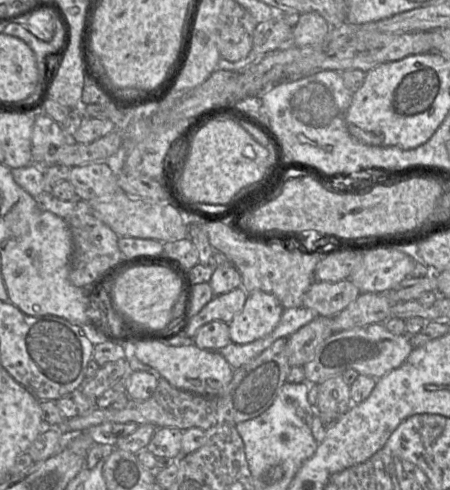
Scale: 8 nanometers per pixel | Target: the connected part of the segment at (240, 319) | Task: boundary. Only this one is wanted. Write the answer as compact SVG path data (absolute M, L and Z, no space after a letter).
M264 291L248 293L246 302L229 323L231 342L247 344L269 335L277 326L284 308Z

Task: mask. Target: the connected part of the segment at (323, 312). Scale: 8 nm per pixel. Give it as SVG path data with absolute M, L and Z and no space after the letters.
M349 279L338 282L314 281L303 296L302 306L313 309L319 316L334 317L360 294Z

